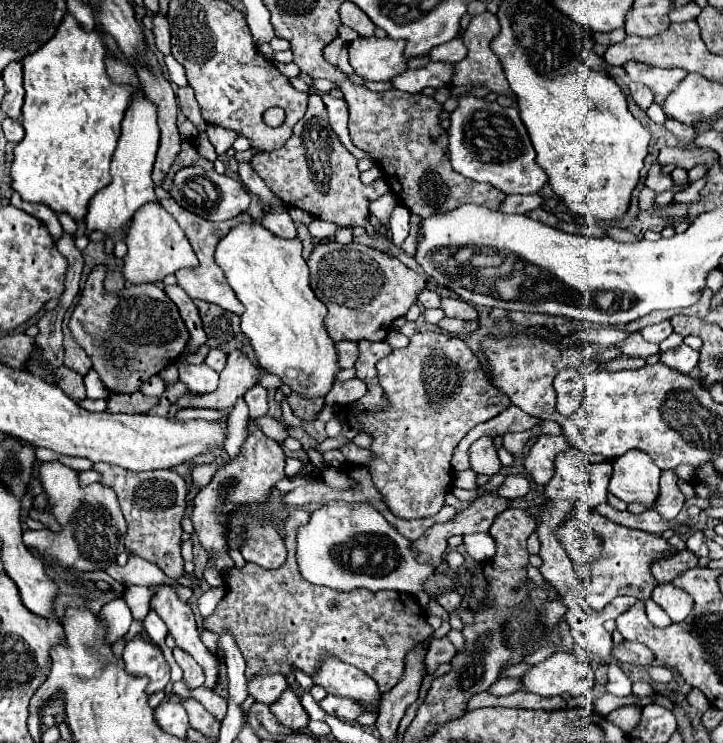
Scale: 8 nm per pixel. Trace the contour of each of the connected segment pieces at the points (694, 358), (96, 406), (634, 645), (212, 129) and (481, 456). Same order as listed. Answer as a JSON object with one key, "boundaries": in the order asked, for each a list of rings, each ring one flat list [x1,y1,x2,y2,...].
{"boundaries":[[[680,344,680,346,664,352,660,362,664,362,666,366,672,366,674,370,678,370,682,374,688,374,698,364,698,350,686,346,686,344]],[[84,398,84,400,76,400,76,404,88,412,102,412,106,410,106,400,90,400,90,398]],[[624,642,614,646,614,658,620,662,628,662,632,666,650,666,654,662,654,654,640,642]],[[208,126,206,134,208,134,210,144,216,148,216,152,226,152,232,146,232,142,238,138,234,132,230,132,222,126]],[[484,436,470,446,470,466,476,474,486,474,486,476,494,476,500,470,502,464,496,456,496,448,490,436]]]}

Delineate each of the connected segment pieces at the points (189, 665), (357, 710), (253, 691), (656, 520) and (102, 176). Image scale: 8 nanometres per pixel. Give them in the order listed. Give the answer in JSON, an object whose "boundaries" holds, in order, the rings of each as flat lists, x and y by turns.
{"boundaries":[[[174,648,174,658,178,662,178,666,182,668,182,680,188,684,188,688,198,688,204,684,204,676,202,676,202,668,198,668,198,662,192,660,192,656,186,656,186,652,182,652,180,648]],[[328,694,320,706,332,714,332,716,338,716,338,718,344,718,344,720,356,720,360,714,366,714,368,708,362,704,362,702,356,702,352,698,344,698,344,696,334,696,334,694]],[[256,674,248,678,246,686,248,686,248,694,256,702,264,702,270,706,274,700,278,700,278,696,288,686,288,682,282,674]],[[600,504,596,508,598,514,614,520,616,524,622,524,626,528,636,528,636,530,644,530,644,532,650,532,650,534,658,534,662,536,664,532,676,532,676,534,688,534,692,530,690,524,680,524,678,520,662,520,662,516,654,510,646,510,642,514,630,514,628,510,626,512,620,512,616,508,612,508,610,504]],[[66,14,66,20,60,24,60,28,58,28,58,32,54,34,54,38,52,38,50,42,46,42,38,52,34,52,32,56,26,56,26,58,22,60,22,64,24,64,24,90,26,90,24,106,22,106,22,126,24,126,24,132,26,132,26,134,24,134,24,138,22,138,22,142,18,142,16,148,14,148,14,162,12,162,12,166,10,166,10,178,12,178,10,186,12,186,14,192,18,192,18,194,22,196,22,200,46,204,46,206,50,206,56,214,66,212,66,214,70,214,76,222,86,218,86,210,88,210,90,198,92,198,98,190,102,190,102,188,106,188,106,186,110,184,110,160,112,160,112,154,114,154,114,150,116,150,118,136,120,136,118,124,122,122,124,108,126,108,126,104,130,104,130,96,132,96,132,92,134,92,130,86,116,86,116,84,112,84,110,78,106,76,106,66,104,66,106,46,118,46,118,44,112,40,112,36,100,34,98,30,94,30,94,32,90,32,90,34,84,32,84,30,78,26,78,22,76,22,70,14]]]}

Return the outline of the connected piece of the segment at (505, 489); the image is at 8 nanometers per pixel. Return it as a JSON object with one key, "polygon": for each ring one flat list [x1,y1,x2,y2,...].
{"polygon":[[516,474,516,476,508,476,502,482,502,486,496,490,496,494,506,500,516,500,516,498,526,496,528,488,530,488,530,482,528,482,526,474]]}

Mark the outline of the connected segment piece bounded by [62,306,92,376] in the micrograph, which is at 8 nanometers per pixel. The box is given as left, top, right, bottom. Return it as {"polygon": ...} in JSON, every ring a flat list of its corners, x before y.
{"polygon":[[71,306,66,311,62,323,64,348,66,348,66,356,64,356,64,366,84,376,84,374,86,374,86,372,88,372,88,370,92,368,92,364,90,364,90,358,88,358,86,354,82,354,82,350,78,348,78,344,74,342,74,338,72,338,72,334,70,334,70,330,68,330,68,322,70,320,70,316,72,315,74,307,75,306]]}

